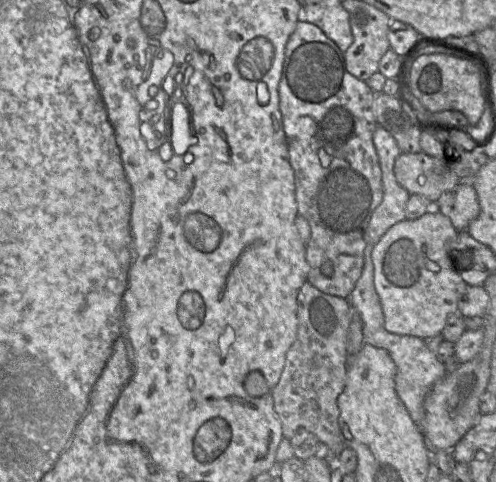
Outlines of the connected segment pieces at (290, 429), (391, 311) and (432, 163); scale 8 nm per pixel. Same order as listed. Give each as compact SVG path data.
M306 281L297 297L297 335L288 350L285 365L272 397L274 410L282 427L283 438L291 439L298 429L313 433L326 447L328 459L334 460L344 448L339 427L338 396L345 388L348 371L347 337L352 316L349 300L326 294Z
M431 208L418 219L405 219L392 226L372 249L374 285L384 314L388 332L416 336L422 339L442 334L448 318L458 312L458 301L467 283L462 279L451 257L450 244L458 230L448 217Z
M422 151L401 153L395 161L394 174L398 183L410 195L424 197L432 207L445 192L460 184L460 178L444 161Z

